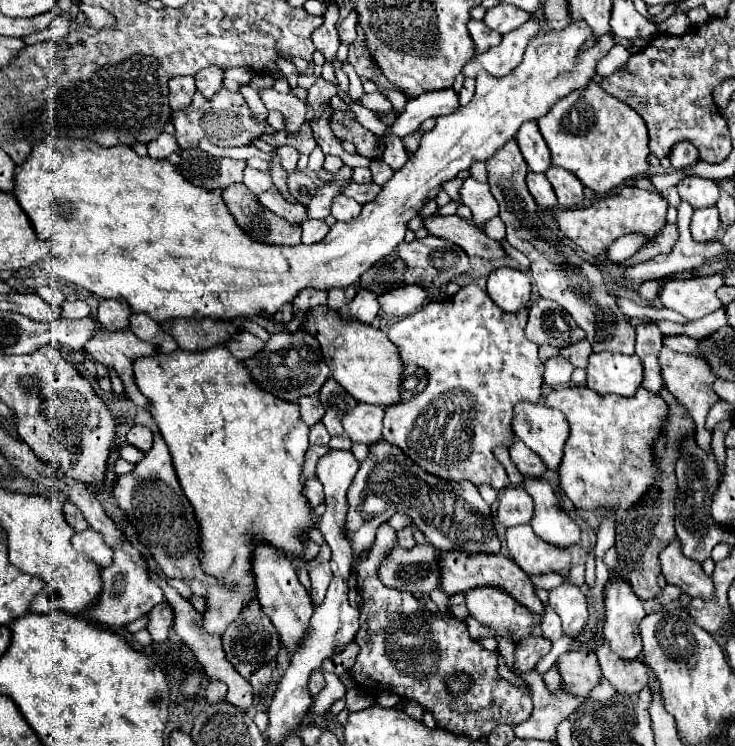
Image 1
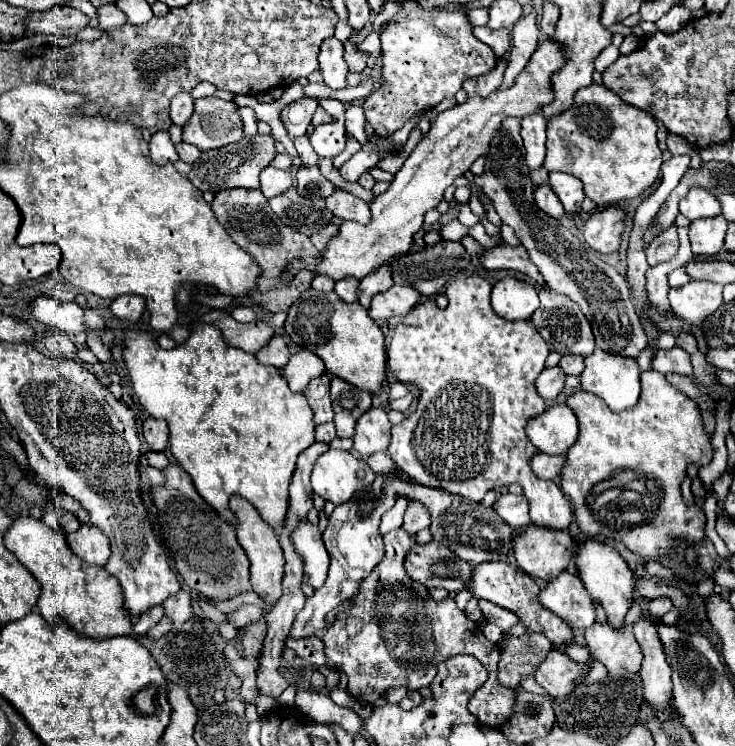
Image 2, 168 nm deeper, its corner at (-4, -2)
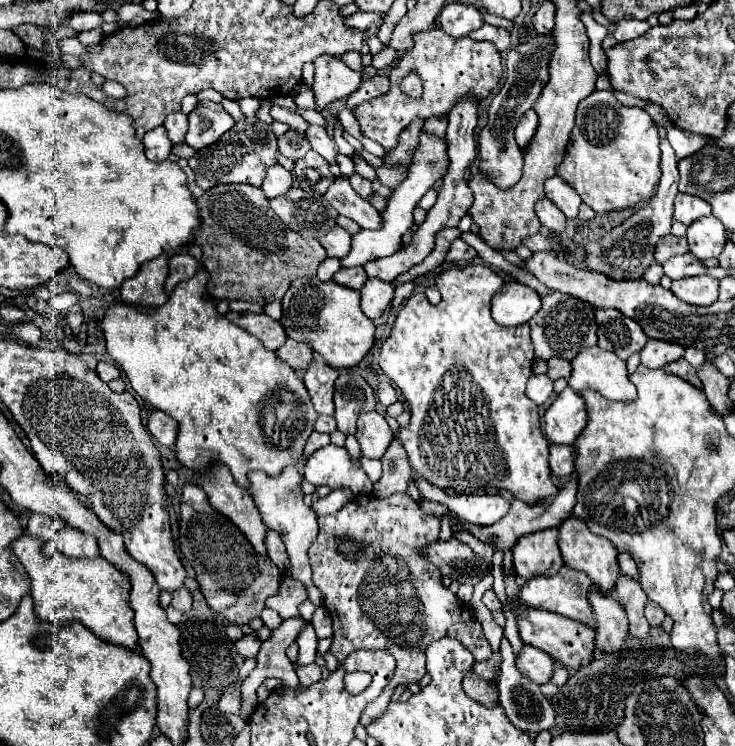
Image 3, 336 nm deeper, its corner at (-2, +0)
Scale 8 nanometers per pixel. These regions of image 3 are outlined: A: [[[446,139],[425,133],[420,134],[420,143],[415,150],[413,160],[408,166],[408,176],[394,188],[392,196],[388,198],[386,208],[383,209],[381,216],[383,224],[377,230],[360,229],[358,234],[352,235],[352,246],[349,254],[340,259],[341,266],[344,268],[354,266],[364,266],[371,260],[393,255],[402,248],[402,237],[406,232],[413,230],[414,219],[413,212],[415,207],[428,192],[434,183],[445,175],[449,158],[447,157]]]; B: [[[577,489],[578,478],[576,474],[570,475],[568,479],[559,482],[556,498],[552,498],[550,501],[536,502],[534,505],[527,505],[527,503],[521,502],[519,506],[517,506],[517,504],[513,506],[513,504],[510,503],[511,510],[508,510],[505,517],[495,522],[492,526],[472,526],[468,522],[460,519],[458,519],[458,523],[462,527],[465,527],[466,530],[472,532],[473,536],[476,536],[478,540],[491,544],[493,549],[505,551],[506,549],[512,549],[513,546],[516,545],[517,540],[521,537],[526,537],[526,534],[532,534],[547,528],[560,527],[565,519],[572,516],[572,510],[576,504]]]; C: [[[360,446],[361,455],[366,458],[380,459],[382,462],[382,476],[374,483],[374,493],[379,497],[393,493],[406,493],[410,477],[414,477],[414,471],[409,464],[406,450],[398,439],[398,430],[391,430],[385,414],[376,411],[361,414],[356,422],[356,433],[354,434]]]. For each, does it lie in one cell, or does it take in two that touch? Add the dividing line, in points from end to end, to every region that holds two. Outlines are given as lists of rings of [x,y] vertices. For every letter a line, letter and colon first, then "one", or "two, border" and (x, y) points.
A: one
B: one
C: two, border (392, 430), (390, 444), (380, 459)

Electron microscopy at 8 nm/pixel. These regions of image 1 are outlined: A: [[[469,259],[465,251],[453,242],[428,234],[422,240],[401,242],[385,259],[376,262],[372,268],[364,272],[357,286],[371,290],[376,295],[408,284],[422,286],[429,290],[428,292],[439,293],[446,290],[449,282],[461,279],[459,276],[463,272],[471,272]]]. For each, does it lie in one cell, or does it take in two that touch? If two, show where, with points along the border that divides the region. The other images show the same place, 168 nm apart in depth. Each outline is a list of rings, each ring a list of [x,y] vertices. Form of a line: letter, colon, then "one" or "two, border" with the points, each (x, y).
A: one

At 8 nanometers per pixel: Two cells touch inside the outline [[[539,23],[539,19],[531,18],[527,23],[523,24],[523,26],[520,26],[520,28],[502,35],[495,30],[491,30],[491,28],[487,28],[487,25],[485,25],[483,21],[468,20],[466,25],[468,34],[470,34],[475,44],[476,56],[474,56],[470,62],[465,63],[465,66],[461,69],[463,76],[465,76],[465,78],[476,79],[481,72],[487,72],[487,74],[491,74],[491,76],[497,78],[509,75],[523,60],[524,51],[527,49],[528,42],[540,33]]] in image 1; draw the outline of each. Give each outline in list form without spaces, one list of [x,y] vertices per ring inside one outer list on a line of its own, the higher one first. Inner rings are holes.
[[[531,18],[520,28],[504,34],[498,46],[476,53],[476,56],[461,69],[463,76],[476,79],[481,72],[487,72],[497,78],[509,75],[523,60],[528,42],[540,33],[539,23],[539,19]]]
[[[470,19],[466,25],[468,34],[470,34],[475,44],[476,53],[489,50],[492,46],[498,46],[502,41],[503,35],[491,30],[491,28],[487,28],[483,21]]]

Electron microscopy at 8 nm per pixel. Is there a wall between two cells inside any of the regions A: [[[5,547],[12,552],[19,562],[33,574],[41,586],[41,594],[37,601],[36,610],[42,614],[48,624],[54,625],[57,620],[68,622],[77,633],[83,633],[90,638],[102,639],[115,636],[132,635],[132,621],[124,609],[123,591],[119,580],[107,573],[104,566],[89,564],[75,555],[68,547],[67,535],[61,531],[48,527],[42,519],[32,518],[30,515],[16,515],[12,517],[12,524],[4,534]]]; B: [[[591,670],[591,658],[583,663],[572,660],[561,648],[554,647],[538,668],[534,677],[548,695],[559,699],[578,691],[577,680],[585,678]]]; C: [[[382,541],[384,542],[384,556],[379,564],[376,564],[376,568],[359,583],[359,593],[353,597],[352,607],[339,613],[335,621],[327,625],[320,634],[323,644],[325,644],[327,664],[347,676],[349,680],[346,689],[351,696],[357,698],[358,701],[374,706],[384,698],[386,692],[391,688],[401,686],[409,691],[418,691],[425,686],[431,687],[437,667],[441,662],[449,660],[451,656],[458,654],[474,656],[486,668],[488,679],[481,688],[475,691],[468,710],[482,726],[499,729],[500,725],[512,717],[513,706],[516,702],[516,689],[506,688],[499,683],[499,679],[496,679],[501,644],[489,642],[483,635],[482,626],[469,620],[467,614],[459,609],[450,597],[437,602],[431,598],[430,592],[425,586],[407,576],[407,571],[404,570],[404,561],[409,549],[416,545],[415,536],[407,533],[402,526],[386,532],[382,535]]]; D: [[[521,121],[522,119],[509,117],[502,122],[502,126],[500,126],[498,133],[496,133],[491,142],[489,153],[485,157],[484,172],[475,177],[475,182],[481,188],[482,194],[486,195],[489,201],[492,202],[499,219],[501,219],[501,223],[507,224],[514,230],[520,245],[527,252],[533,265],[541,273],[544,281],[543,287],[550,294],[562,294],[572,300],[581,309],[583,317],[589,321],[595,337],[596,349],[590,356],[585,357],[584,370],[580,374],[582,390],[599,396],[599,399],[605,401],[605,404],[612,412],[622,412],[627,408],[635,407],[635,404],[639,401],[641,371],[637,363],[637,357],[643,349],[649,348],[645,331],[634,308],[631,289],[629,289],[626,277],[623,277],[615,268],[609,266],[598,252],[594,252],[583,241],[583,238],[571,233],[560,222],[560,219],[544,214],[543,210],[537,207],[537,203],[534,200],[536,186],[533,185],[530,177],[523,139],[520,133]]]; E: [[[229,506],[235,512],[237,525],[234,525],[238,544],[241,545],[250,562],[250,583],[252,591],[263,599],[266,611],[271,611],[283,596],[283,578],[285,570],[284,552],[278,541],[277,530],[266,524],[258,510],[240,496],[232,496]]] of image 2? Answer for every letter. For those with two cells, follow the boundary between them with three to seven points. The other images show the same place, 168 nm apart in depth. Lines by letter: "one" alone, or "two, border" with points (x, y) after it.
A: one
B: one
C: one
D: two, border (596, 348), (616, 354), (636, 359)
E: one

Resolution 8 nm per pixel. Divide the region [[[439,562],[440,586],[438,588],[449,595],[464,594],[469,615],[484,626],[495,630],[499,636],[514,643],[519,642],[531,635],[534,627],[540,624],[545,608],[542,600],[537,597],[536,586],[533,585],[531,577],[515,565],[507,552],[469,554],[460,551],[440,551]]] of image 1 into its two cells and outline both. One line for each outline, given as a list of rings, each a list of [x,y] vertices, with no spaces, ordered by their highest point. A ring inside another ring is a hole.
[[[440,551],[440,586],[438,588],[449,595],[464,594],[474,588],[499,588],[513,597],[519,605],[531,610],[531,613],[543,615],[544,604],[536,594],[536,586],[522,568],[515,565],[507,552],[469,554],[460,551]]]
[[[474,588],[465,592],[464,596],[470,616],[514,643],[531,635],[542,618],[499,588]]]

